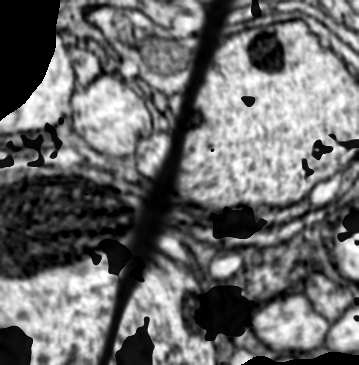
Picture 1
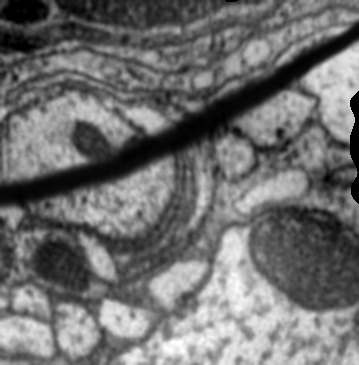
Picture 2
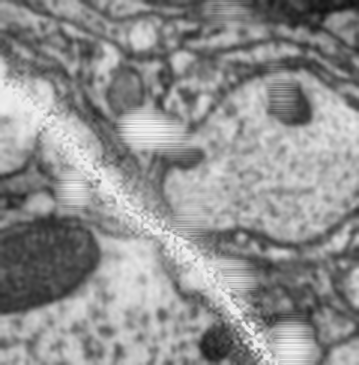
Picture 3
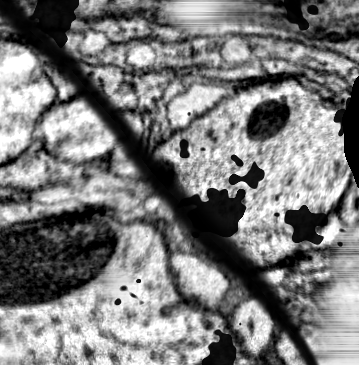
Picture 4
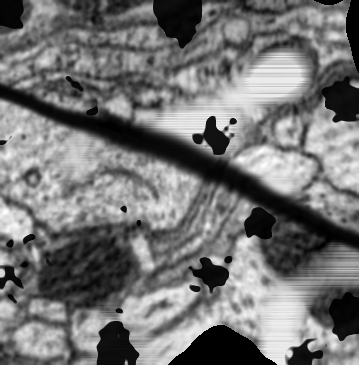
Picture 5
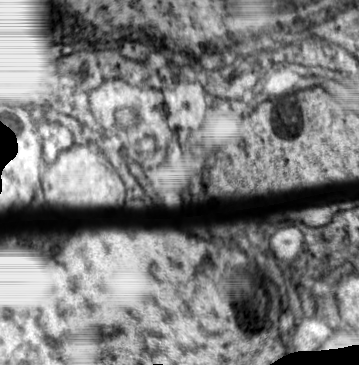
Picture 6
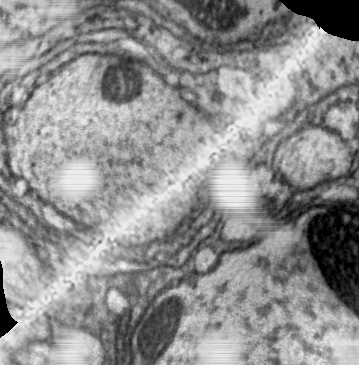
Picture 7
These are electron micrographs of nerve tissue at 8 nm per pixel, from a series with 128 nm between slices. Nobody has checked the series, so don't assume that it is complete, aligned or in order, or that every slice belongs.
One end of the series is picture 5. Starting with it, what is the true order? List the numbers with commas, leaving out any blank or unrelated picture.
5, 2, 4, 3, 1, 6, 7

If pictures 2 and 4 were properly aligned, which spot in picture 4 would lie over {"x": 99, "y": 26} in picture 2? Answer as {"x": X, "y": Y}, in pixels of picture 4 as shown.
{"x": 249, "y": 7}

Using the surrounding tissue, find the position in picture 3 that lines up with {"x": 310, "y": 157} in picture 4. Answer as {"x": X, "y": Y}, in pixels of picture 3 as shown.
{"x": 341, "y": 157}

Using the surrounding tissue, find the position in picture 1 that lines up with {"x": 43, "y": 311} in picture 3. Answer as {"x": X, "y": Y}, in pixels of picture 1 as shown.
{"x": 65, "y": 284}

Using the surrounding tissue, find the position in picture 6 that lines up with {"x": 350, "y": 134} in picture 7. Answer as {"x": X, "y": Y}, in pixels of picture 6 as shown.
{"x": 45, "y": 155}

